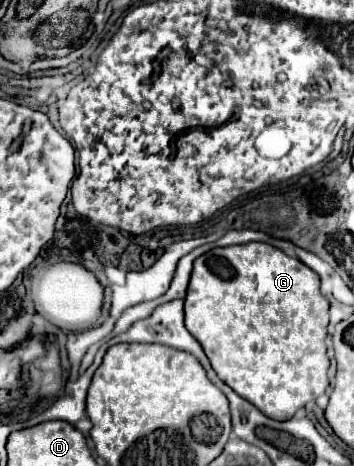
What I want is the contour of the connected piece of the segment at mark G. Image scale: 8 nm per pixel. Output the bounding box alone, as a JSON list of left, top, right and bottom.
[184,242,330,418]

